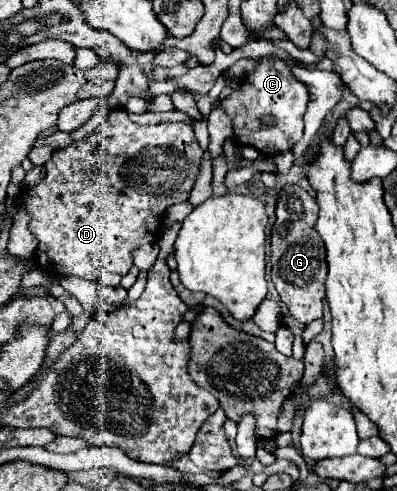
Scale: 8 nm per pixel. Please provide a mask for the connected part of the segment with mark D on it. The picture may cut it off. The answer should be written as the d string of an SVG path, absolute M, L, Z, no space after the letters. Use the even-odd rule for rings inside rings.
M123 109L111 111L95 133L65 149L55 149L51 159L45 163L43 181L21 193L27 213L31 215L29 229L39 239L39 247L35 251L37 265L53 275L75 275L89 281L97 281L103 273L127 275L133 267L131 251L159 239L165 209L189 199L199 173L201 155L203 149L195 139L193 127L187 123L163 121L159 125L137 125L129 121ZM89 171L105 173L107 181L85 181L89 179Z

